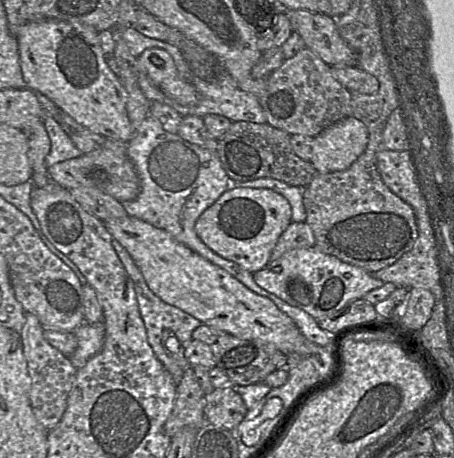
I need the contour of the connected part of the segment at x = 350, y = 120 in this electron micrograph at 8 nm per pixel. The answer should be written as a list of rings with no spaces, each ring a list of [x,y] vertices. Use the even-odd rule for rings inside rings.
[[[345,117],[313,137],[310,162],[318,173],[348,169],[365,152],[368,129],[354,117]]]

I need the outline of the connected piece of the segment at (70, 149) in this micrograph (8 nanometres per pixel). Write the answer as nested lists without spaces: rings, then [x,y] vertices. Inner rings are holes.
[[[44,116],[43,124],[51,143],[50,151],[46,156],[47,168],[84,155],[54,119]]]

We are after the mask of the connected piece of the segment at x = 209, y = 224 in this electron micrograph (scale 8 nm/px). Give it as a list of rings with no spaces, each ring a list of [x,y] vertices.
[[[236,188],[225,191],[200,215],[195,232],[214,253],[254,274],[269,264],[279,237],[291,222],[291,206],[281,194],[270,189]]]

